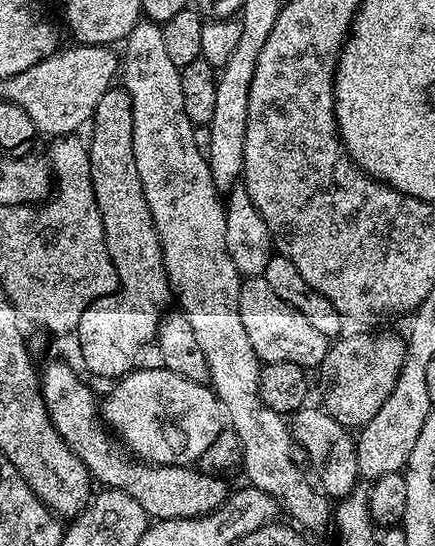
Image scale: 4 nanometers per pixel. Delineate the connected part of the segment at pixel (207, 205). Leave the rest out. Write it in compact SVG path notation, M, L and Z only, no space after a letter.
M141 18L134 30L130 30L128 39L123 41L123 48L122 86L130 94L132 103L132 149L134 162L138 166L138 178L142 178L146 206L150 206L150 214L154 218L154 226L164 255L164 265L168 271L168 282L172 285L175 299L180 299L179 311L184 312L186 318L190 318L190 327L194 329L202 352L206 354L210 387L221 402L227 423L228 420L232 423L229 424L231 431L236 432L242 442L242 472L248 475L247 483L251 487L266 490L266 494L273 496L285 513L289 512L297 520L295 523L301 529L326 526L328 528L333 519L334 509L329 497L325 496L323 491L317 490L311 479L308 481L304 477L305 469L301 465L294 463L294 441L285 417L270 410L270 406L262 402L260 397L262 361L257 356L254 346L250 346L250 338L246 338L246 326L242 326L242 314L238 310L242 277L234 266L230 250L226 246L226 204L221 193L216 191L214 178L210 178L208 158L198 154L198 147L194 144L195 127L190 118L186 118L186 110L182 106L180 69L174 66L174 62L170 62L166 41L162 38L161 25L155 20Z

